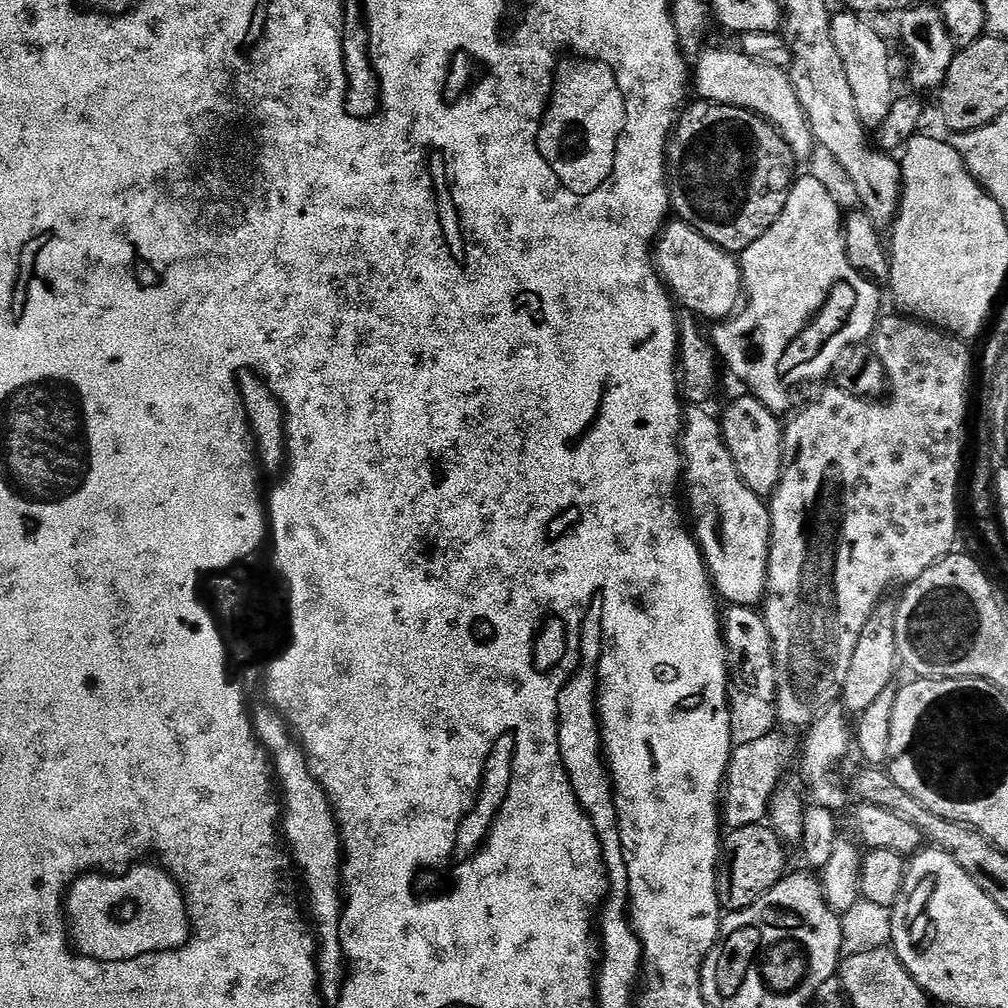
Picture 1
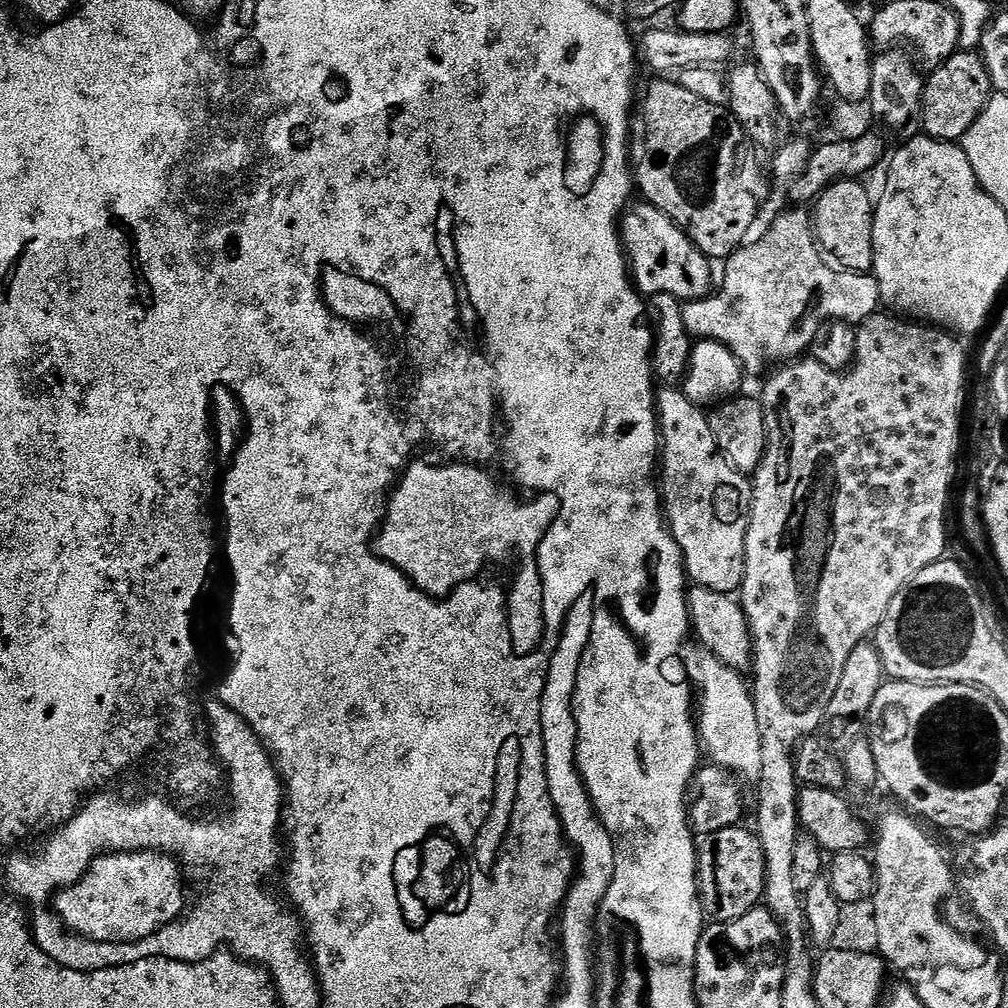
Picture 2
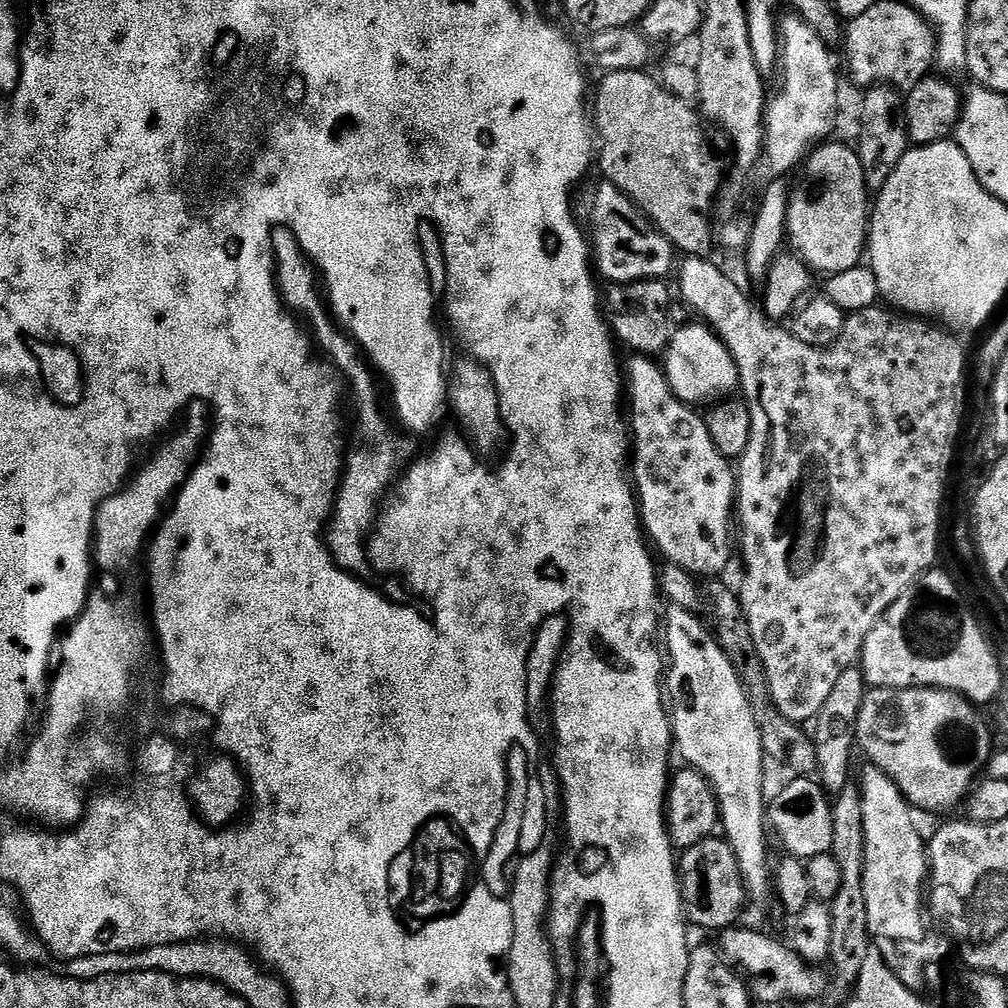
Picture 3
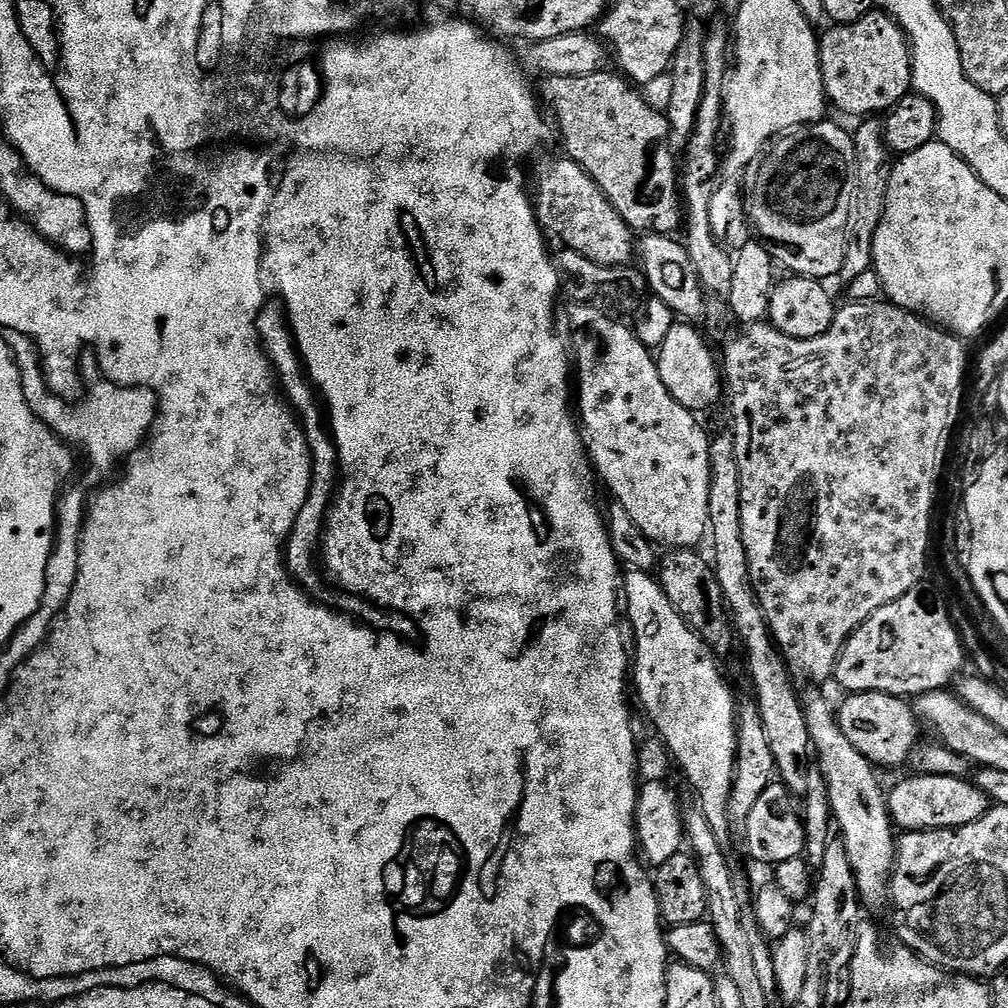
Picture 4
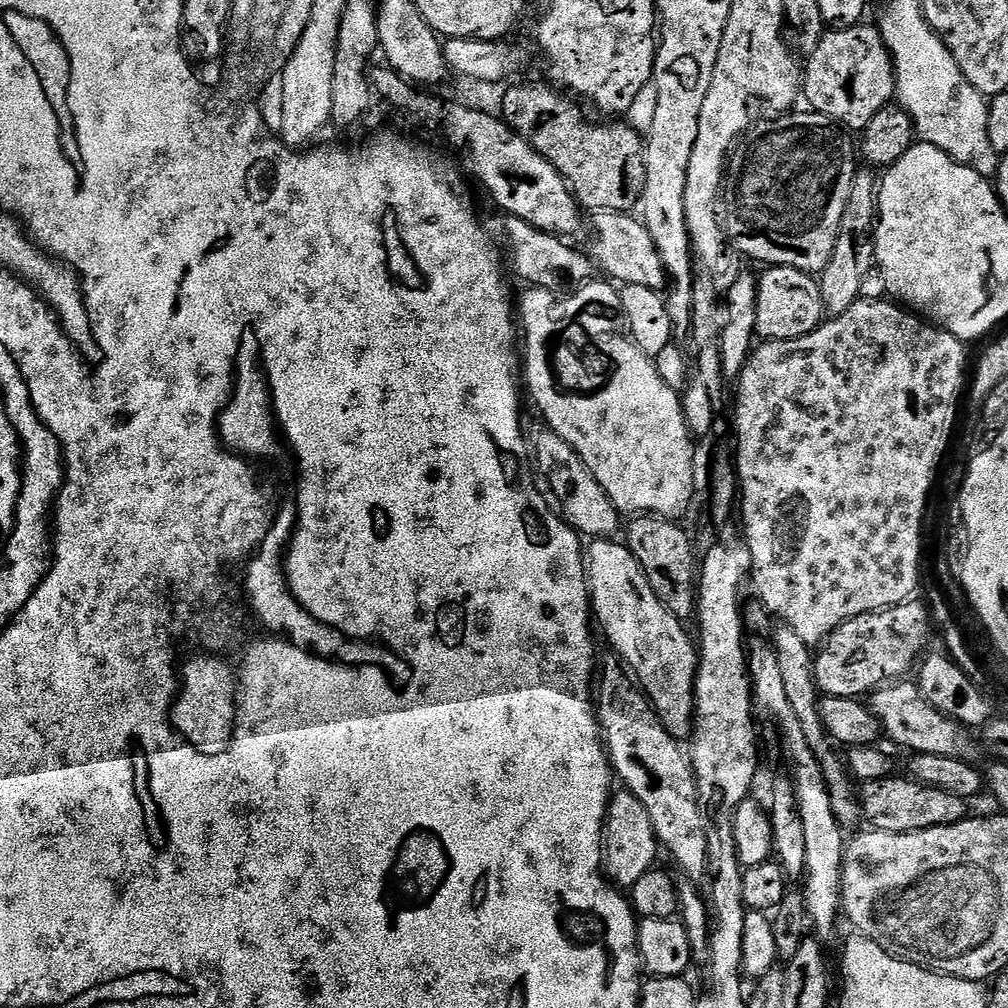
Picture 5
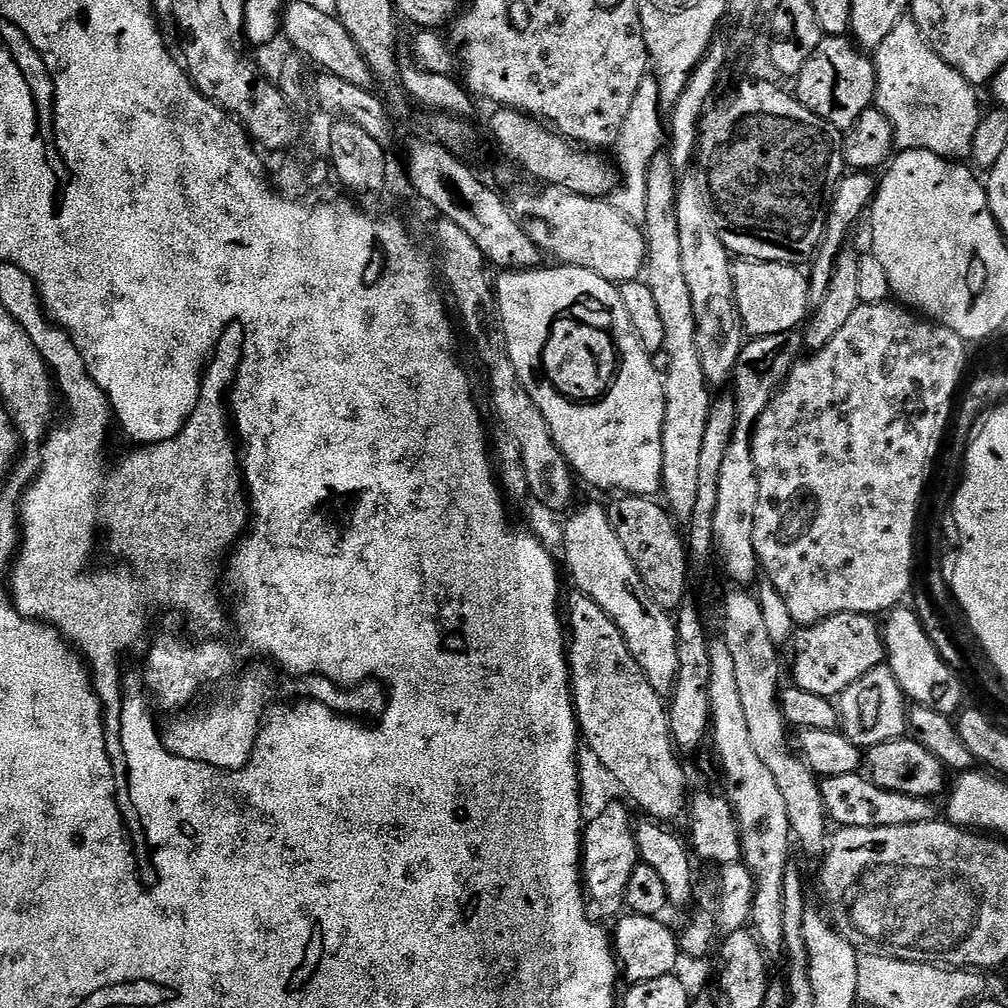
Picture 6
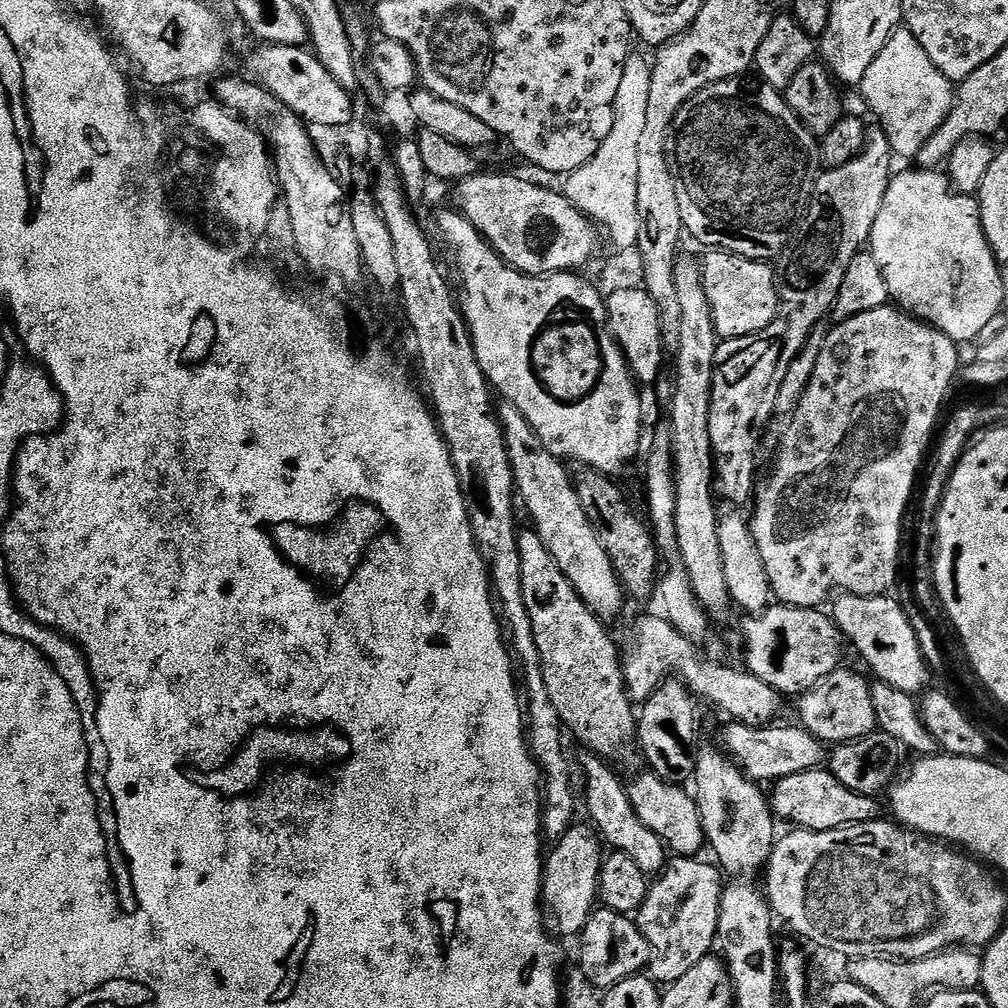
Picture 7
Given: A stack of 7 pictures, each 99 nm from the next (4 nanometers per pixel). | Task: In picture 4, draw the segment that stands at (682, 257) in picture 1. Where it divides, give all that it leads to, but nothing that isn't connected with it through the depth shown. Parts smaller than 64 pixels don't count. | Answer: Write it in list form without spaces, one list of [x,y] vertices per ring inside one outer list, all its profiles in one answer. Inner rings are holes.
[[[561,158],[541,166],[540,181],[536,188],[534,184],[534,207],[541,229],[549,237],[557,236],[567,251],[582,254],[603,268],[619,268],[633,263],[638,240],[632,227],[620,217],[618,210],[610,206],[599,186],[578,166],[578,162]]]

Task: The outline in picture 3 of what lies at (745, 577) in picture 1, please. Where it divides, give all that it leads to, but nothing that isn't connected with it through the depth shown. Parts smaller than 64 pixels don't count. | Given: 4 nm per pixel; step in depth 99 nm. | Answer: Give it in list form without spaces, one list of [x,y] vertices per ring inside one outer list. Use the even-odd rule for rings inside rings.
[[[639,354],[631,357],[633,360],[626,364],[626,408],[630,413],[630,479],[636,490],[636,499],[640,505],[640,522],[647,539],[654,545],[655,551],[664,555],[663,559],[669,564],[677,564],[685,568],[697,578],[716,578],[720,571],[732,560],[732,528],[734,532],[734,505],[738,500],[738,476],[727,456],[721,454],[718,446],[710,438],[710,430],[706,430],[704,417],[695,407],[689,407],[680,401],[672,392],[665,376],[665,369],[655,359]]]

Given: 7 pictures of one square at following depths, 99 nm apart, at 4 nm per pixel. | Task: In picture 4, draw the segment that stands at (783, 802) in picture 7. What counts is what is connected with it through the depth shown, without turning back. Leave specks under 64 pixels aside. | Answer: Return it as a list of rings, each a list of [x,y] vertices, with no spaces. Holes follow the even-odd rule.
[[[911,775],[887,795],[888,812],[901,831],[961,828],[987,814],[990,801],[971,779],[963,776]]]

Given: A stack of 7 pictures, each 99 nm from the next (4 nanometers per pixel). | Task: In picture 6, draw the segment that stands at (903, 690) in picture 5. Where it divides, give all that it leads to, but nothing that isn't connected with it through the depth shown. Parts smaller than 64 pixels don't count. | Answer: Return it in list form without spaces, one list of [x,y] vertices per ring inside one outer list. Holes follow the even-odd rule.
[[[887,663],[878,665],[857,682],[851,683],[840,693],[836,705],[841,732],[861,749],[869,750],[907,733],[908,702]]]

